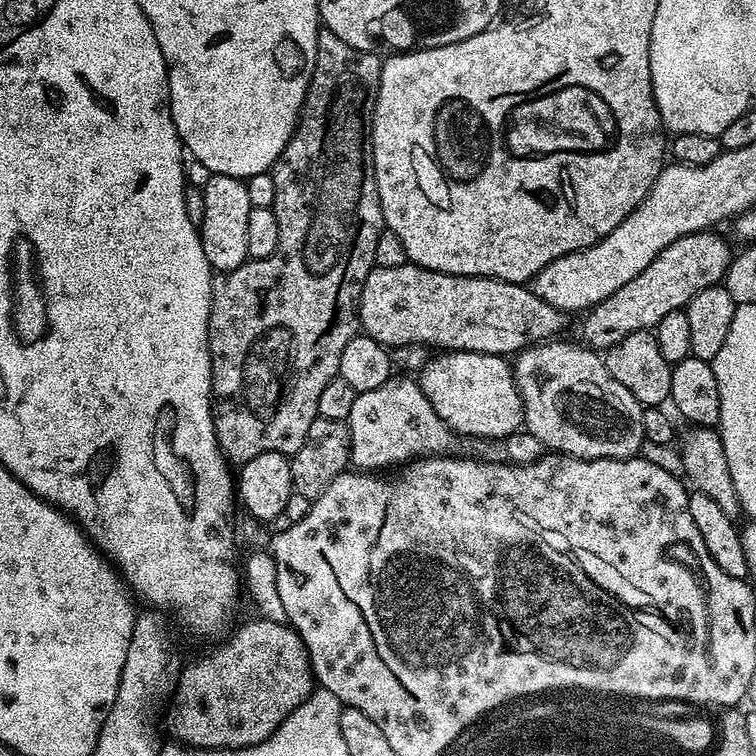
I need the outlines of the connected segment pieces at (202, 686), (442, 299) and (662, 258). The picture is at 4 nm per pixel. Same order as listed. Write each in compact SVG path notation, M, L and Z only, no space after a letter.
M252 618L249 624L240 624L217 648L212 648L209 652L201 654L197 660L192 660L184 669L179 669L178 683L175 685L174 691L170 696L168 708L168 724L172 727L172 732L177 741L181 744L187 744L190 748L245 748L246 746L254 746L258 742L262 742L266 738L270 738L270 734L274 734L274 730L278 730L278 726L288 715L302 702L306 702L306 698L314 691L314 677L312 675L312 664L308 660L308 651L302 642L302 638L287 623L279 620L266 620L263 618Z
M414 263L382 268L373 267L360 295L360 328L363 335L374 338L389 350L407 344L422 344L454 352L481 352L505 358L534 344L545 343L557 337L564 328L565 313L550 302L542 302L531 287L494 280L491 276L455 276L420 268Z
M705 230L670 242L670 246L666 246L666 250L662 250L638 278L630 278L630 282L614 290L610 298L583 313L579 339L593 350L607 350L622 342L626 334L654 330L666 314L687 308L690 298L694 298L698 290L720 284L732 261L734 248L716 234Z

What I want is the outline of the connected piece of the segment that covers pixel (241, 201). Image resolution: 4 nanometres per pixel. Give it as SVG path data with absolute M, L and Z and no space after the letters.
M212 176L203 187L206 198L206 214L198 225L202 250L216 272L229 272L242 266L249 259L246 238L250 219L250 198L246 195L245 181L233 176Z

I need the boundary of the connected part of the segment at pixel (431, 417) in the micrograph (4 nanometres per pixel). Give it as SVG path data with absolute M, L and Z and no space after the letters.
M393 378L375 390L357 392L346 423L350 430L350 464L356 470L388 470L422 456L447 456L461 451L461 437L434 414L434 406L430 406L415 379Z

